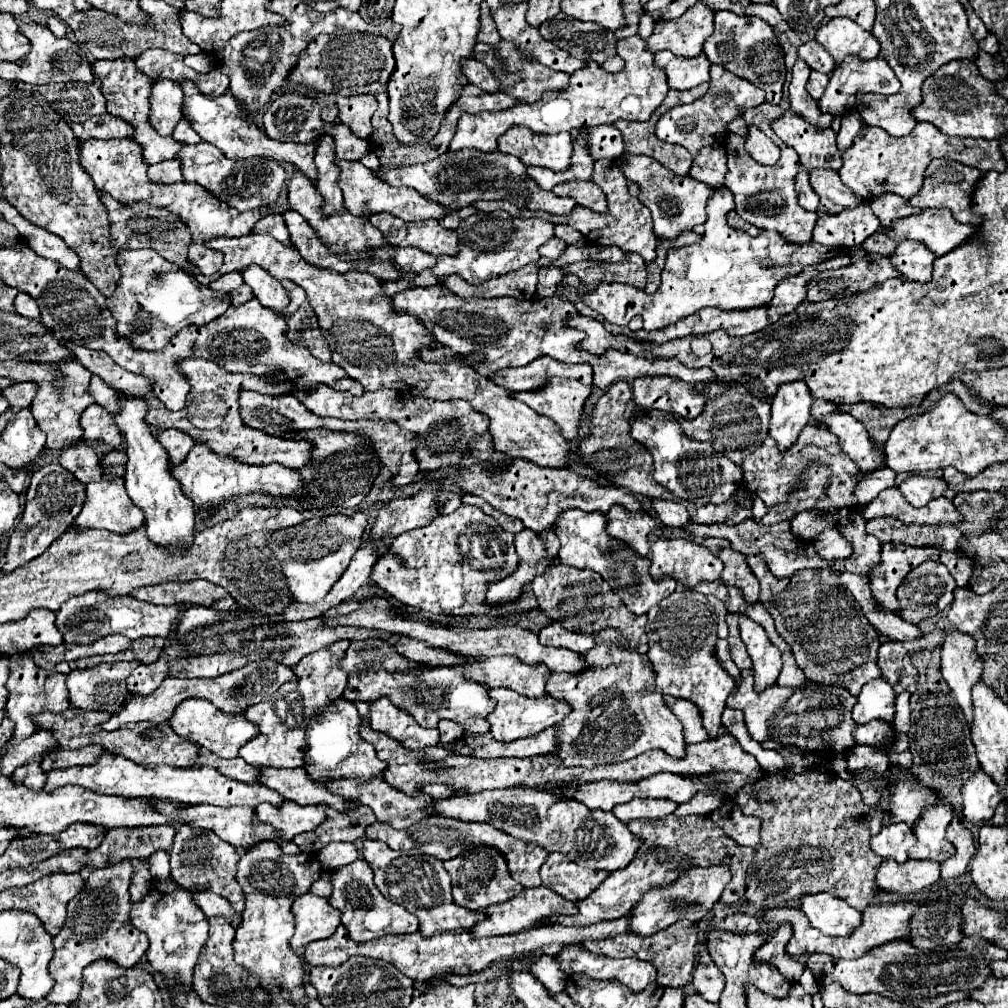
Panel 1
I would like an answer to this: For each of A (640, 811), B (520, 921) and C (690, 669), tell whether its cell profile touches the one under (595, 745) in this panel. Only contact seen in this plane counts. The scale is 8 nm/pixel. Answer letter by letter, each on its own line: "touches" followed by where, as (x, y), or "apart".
A: apart
B: apart
C: touches (652, 668)

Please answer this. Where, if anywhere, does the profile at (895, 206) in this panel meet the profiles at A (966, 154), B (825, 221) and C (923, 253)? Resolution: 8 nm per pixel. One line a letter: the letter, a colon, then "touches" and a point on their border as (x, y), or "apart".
A: touches (889, 192)
B: touches (874, 213)
C: apart

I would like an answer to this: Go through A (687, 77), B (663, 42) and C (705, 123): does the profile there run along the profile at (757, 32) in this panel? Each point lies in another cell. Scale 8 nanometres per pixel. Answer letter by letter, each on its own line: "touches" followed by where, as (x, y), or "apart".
A: touches (707, 58)
B: touches (711, 34)
C: touches (742, 78)

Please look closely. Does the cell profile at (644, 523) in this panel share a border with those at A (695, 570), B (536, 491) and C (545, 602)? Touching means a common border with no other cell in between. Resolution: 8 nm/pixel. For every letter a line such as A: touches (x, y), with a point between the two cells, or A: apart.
A: touches (649, 543)
B: touches (625, 507)
C: apart

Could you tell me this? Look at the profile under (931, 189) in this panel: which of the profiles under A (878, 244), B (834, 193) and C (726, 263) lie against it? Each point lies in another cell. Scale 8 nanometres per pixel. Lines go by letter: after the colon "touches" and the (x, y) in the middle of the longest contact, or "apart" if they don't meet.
A: apart
B: apart
C: apart

